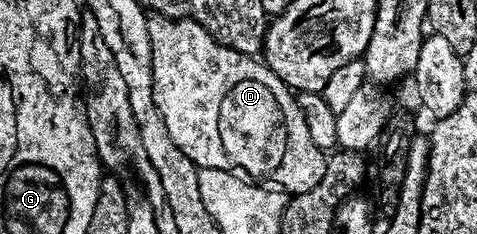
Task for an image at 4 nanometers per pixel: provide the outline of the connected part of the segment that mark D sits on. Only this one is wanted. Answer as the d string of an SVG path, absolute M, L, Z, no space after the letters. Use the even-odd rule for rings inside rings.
M149 16L148 34L154 103L158 107L158 115L162 115L162 123L166 123L166 131L170 131L170 139L182 147L182 155L189 157L200 169L221 169L260 183L271 183L289 195L310 191L310 187L316 186L318 179L326 175L328 157L310 137L303 111L296 101L297 94L278 79L263 60L221 45L190 17ZM276 141L284 145L277 165Z

